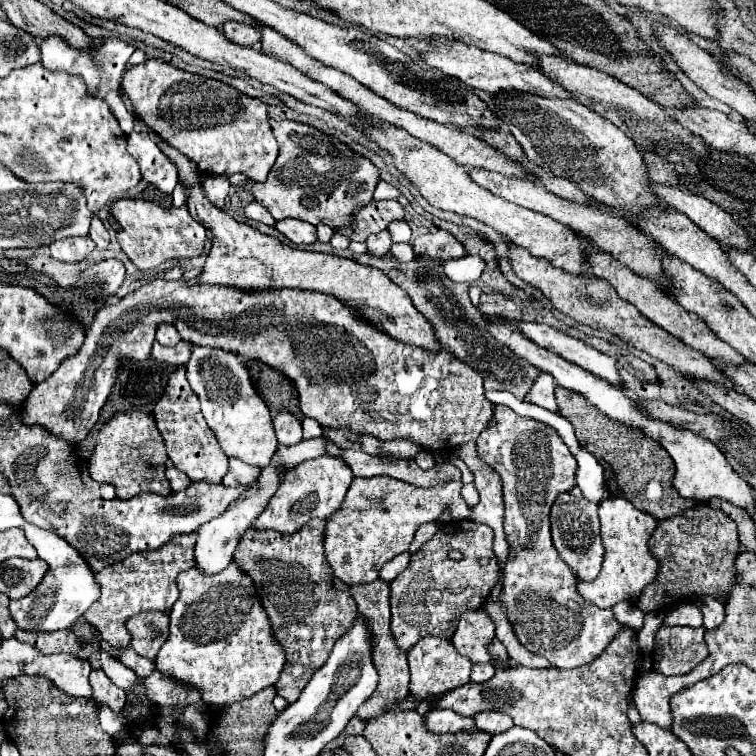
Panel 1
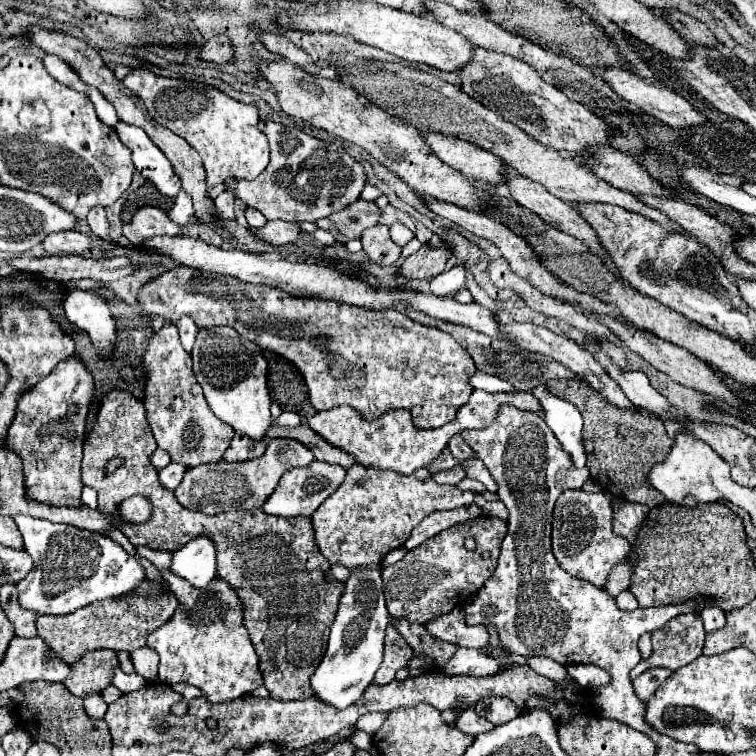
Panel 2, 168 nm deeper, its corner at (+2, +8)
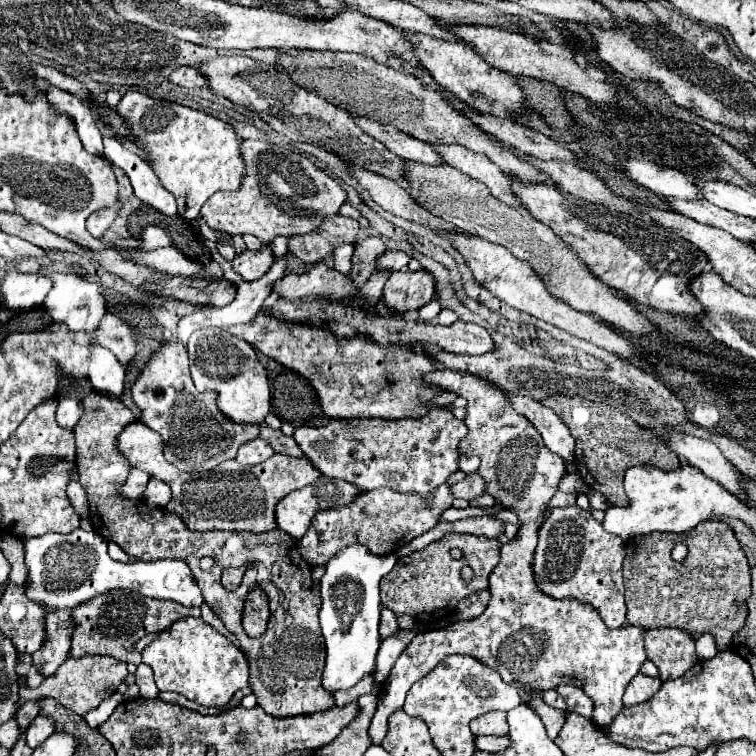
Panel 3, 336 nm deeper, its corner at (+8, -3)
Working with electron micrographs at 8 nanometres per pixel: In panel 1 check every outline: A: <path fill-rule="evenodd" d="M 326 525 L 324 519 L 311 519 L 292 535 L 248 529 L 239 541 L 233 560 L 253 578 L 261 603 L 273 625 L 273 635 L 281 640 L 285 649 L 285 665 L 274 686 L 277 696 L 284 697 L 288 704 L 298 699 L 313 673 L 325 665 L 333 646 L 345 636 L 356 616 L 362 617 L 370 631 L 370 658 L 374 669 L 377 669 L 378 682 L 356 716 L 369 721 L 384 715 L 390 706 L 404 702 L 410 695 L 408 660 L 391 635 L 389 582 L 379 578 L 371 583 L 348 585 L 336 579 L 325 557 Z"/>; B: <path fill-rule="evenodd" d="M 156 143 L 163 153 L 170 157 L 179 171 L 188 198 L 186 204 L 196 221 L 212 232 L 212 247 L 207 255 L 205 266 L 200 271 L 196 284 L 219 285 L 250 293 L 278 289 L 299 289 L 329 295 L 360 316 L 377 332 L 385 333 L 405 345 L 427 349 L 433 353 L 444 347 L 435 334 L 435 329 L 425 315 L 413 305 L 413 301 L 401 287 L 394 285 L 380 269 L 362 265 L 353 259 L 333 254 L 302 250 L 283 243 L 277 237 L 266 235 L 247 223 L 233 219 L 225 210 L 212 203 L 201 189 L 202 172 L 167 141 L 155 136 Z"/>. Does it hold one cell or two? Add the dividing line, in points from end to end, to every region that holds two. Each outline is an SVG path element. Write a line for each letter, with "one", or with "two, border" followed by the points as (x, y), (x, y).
A: two, border (348, 585), (347, 592), (354, 601), (358, 614)
B: one

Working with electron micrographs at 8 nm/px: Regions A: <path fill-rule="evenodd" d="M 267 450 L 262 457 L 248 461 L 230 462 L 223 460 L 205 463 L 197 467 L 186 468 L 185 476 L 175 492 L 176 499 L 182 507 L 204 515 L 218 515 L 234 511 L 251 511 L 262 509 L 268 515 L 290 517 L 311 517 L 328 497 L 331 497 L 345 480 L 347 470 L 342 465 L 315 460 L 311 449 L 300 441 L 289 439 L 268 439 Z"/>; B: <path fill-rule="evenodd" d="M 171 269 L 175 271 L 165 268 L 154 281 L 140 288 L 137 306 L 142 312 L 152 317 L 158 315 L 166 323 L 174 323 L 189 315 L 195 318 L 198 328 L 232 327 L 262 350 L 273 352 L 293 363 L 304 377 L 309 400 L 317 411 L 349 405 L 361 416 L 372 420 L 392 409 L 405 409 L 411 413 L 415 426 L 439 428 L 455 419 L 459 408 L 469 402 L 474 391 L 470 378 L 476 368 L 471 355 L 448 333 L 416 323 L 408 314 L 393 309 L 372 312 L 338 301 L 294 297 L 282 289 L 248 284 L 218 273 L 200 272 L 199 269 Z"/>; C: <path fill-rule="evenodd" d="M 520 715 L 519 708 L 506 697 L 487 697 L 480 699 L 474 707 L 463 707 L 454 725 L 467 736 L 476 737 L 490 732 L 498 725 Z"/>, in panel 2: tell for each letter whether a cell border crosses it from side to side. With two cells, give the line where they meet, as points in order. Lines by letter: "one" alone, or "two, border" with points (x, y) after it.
A: two, border (314, 460), (304, 466), (294, 466), (287, 470), (280, 477), (262, 507)
B: one
C: two, border (473, 707), (475, 712), (495, 726)

